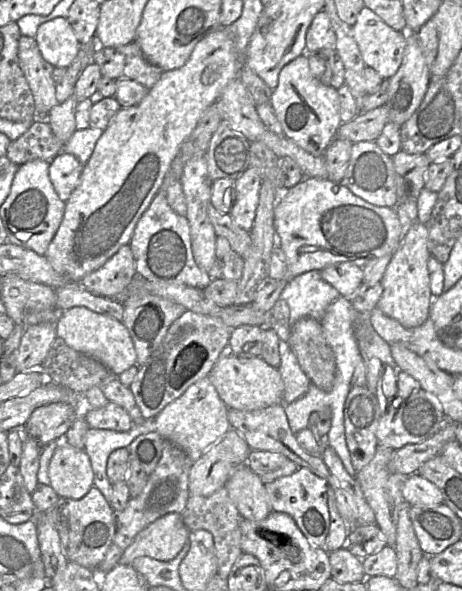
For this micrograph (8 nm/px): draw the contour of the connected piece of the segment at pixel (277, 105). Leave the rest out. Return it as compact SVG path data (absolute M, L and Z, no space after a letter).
M303 54L281 69L270 104L281 124L283 135L313 156L324 155L342 124L337 89L326 85L310 71L308 54Z

